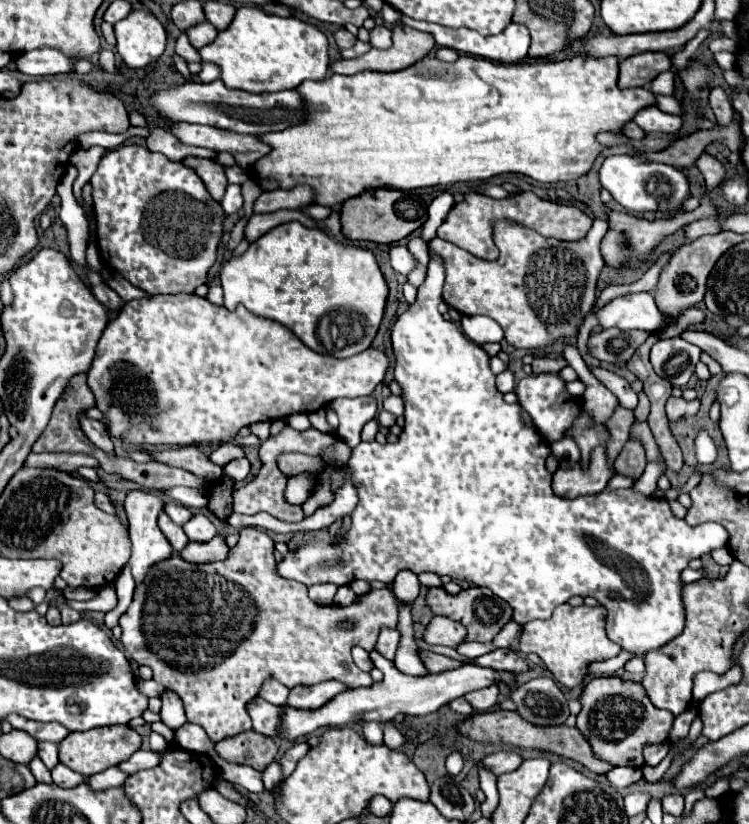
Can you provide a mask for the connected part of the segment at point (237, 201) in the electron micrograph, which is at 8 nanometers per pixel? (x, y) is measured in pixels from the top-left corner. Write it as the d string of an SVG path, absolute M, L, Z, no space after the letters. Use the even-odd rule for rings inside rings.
M228 185L228 189L226 189L226 195L222 197L222 201L220 201L220 205L222 205L222 209L228 213L228 215L232 215L232 213L238 213L240 209L242 209L242 193L240 193L240 185Z

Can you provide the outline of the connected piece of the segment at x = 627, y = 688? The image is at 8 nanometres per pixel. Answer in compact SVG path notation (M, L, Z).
M594 677L588 681L578 697L582 711L578 713L576 727L586 737L592 753L616 767L644 767L644 745L658 745L668 741L674 715L656 709L646 697L646 689L636 681L622 681L618 677Z

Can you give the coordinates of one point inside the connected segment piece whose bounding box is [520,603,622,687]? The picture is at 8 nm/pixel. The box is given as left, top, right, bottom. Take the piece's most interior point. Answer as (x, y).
(574, 637)

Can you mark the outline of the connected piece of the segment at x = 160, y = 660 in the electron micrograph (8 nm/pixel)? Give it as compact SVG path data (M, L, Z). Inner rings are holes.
M242 529L236 547L220 563L194 565L174 553L170 559L154 565L146 581L136 587L128 611L120 617L120 641L128 655L138 665L148 665L154 671L156 683L178 693L188 721L204 727L214 743L248 731L246 705L260 693L262 681L270 677L288 689L326 679L344 681L352 689L372 685L372 677L352 661L350 649L360 645L372 651L380 627L396 627L398 623L398 601L386 587L368 591L350 607L318 605L308 597L306 585L278 577L274 565L274 541L260 529Z

